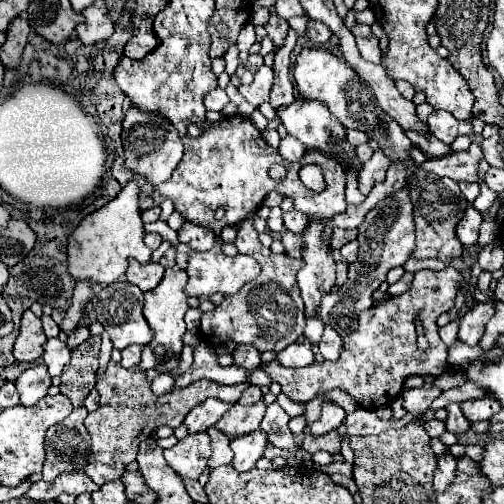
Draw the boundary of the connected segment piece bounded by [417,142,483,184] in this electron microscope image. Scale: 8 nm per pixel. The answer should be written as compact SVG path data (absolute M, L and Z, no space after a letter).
M473 142L469 150L455 152L443 158L429 158L417 166L417 170L425 170L437 176L449 176L453 182L477 182L477 164L483 158L481 146Z

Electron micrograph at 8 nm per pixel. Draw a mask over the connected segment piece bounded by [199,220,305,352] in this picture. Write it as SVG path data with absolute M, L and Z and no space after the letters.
M249 220L239 224L235 248L239 254L249 254L261 264L261 274L257 280L245 284L239 294L225 296L223 302L213 312L205 312L201 316L201 334L209 344L253 344L259 352L275 350L281 352L289 344L297 342L303 336L305 314L303 300L297 290L297 270L301 270L301 260L295 260L287 254L273 256L269 248L259 242L259 236Z

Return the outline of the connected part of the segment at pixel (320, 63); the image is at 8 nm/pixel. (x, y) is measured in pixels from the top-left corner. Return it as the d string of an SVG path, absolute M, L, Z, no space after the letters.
M303 48L297 54L293 76L295 76L297 88L303 98L311 98L311 100L319 100L319 102L327 104L331 114L335 118L339 118L339 122L345 128L355 128L355 130L367 132L369 138L379 142L381 150L393 162L401 160L401 158L411 162L411 158L407 156L407 148L411 148L411 142L409 142L405 130L377 106L377 100L373 98L373 90L369 90L369 86L365 86L365 82L361 82L361 78L357 78L357 74L353 74L353 68L347 66L347 62L339 60L329 50L323 50L323 48Z

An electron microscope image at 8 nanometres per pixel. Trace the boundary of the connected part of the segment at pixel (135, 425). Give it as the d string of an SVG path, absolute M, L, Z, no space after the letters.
M111 360L103 376L97 378L97 392L101 394L99 408L95 412L89 412L89 416L85 418L85 428L91 436L91 446L83 472L99 486L111 480L119 480L121 474L125 474L125 466L135 460L143 438L155 434L159 426L177 428L179 424L183 424L189 410L199 406L207 398L219 398L227 404L235 404L247 386L249 384L221 386L217 382L197 380L185 388L175 388L157 396L151 390L151 382L147 380L145 370L141 370L139 366L123 368L119 362Z

